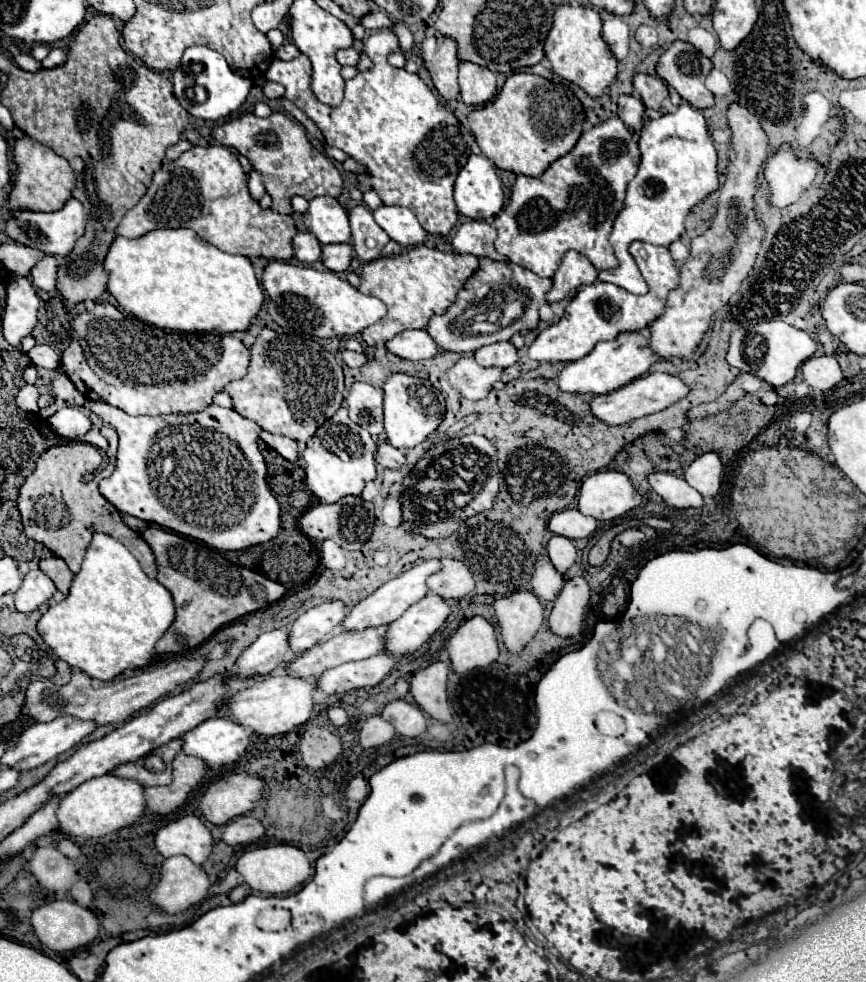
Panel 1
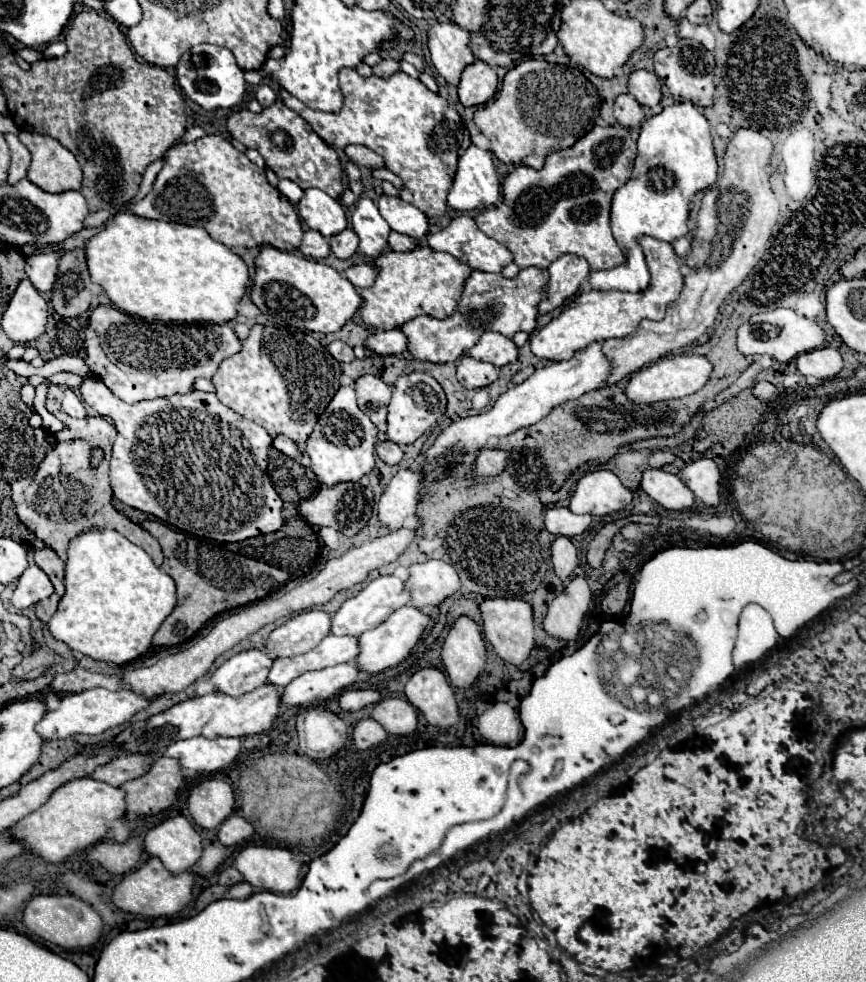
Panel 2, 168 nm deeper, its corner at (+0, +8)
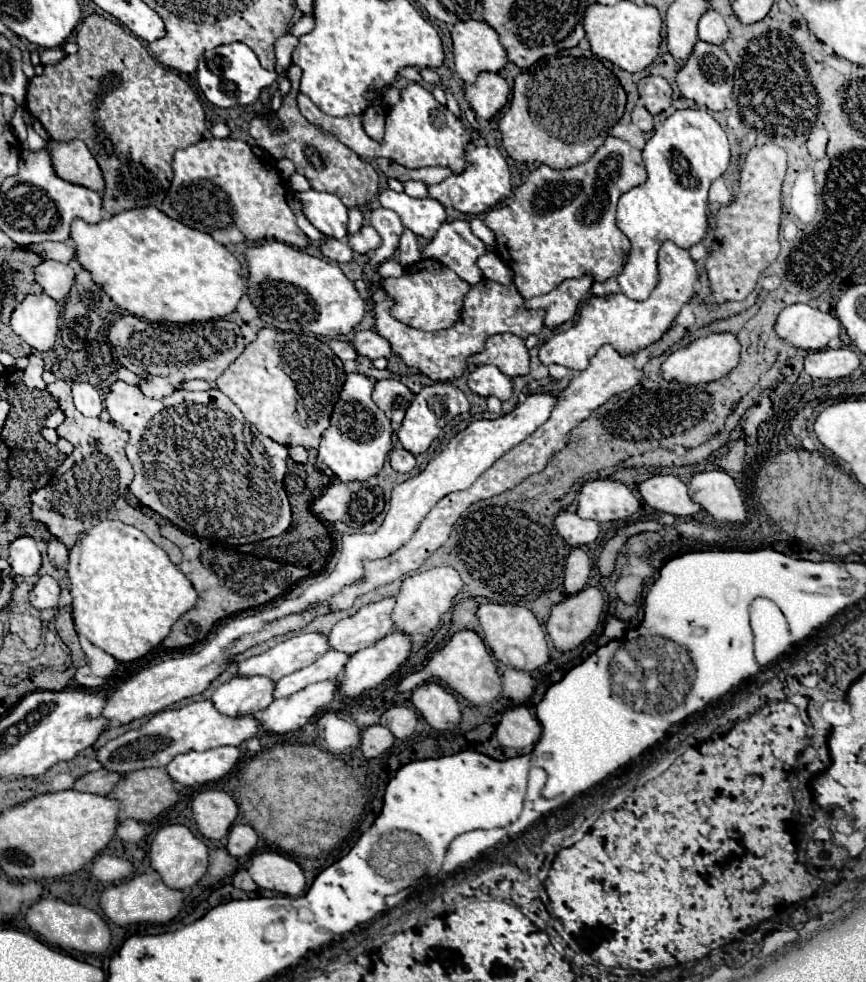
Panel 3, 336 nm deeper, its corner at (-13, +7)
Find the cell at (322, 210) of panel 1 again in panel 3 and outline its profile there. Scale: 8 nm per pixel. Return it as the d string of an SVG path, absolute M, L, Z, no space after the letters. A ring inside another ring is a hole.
M307 190L297 194L303 204L303 212L307 220L325 236L335 240L345 240L347 236L347 206L329 192Z

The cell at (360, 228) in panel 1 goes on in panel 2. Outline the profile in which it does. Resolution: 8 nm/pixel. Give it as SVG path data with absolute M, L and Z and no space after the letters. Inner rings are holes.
M362 197L352 213L352 227L360 237L360 251L368 257L378 257L386 251L390 225L380 215L372 199Z

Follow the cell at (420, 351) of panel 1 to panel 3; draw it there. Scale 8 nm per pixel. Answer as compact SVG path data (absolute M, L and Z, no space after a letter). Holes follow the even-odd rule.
M369 330L369 332L357 332L353 338L353 346L357 348L357 352L369 360L375 358L391 358L395 356L391 344L387 340L383 340L383 336L379 336L377 332Z

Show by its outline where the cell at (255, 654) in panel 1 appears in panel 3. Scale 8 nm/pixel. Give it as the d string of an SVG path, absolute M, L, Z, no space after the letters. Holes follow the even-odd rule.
M233 676L213 694L213 704L229 716L253 714L273 702L275 682L267 676Z

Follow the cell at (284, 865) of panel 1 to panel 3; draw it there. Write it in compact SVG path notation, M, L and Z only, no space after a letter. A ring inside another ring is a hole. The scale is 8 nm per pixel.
M277 852L257 854L247 872L259 888L287 896L301 896L305 892L305 874L299 864Z

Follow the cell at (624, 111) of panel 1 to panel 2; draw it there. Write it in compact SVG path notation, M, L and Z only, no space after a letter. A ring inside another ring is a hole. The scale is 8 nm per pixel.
M620 95L614 103L614 115L620 127L632 129L632 127L640 127L640 123L644 121L644 113L640 103L632 97L632 95Z

